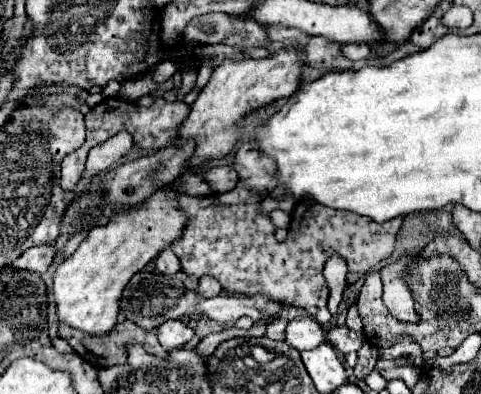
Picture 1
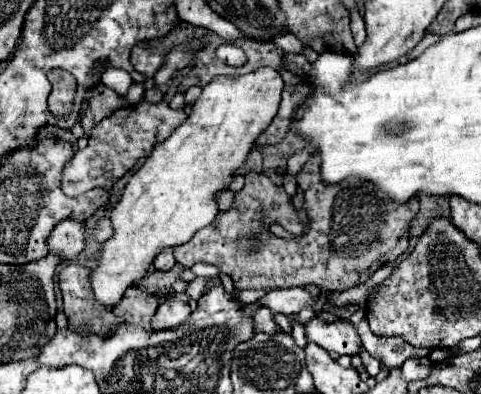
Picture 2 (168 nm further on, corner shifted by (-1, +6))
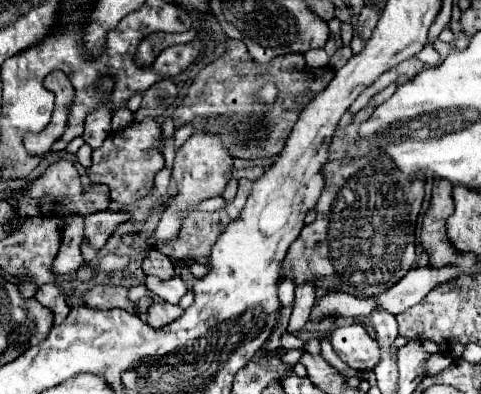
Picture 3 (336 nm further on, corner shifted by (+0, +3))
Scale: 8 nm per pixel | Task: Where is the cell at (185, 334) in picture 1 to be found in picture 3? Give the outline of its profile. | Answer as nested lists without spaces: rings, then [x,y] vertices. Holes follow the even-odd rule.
[[[155,302],[149,306],[147,312],[147,324],[153,328],[163,328],[169,322],[177,320],[183,314],[183,310],[177,304],[169,304],[169,302]]]

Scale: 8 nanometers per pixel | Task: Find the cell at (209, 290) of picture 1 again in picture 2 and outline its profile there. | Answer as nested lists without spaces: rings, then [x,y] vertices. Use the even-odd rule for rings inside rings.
[[[196,277],[196,279],[190,281],[188,287],[186,287],[186,293],[188,293],[192,299],[202,297],[206,291],[208,291],[208,281],[206,281],[204,277]]]

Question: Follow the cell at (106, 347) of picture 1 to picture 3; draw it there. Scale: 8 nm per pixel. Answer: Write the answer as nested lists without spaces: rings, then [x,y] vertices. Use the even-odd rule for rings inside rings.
[[[95,286],[83,298],[91,308],[123,308],[127,312],[135,312],[133,302],[129,302],[127,298],[127,288],[123,286]]]

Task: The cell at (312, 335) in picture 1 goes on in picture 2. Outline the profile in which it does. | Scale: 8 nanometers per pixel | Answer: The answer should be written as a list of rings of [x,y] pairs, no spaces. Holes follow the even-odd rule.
[[[312,317],[306,325],[306,339],[320,345],[326,351],[334,351],[338,355],[354,355],[358,353],[362,339],[354,331],[354,327],[346,321],[326,323],[318,317]]]

